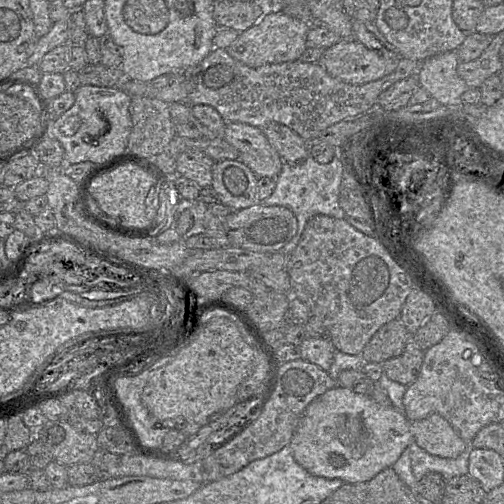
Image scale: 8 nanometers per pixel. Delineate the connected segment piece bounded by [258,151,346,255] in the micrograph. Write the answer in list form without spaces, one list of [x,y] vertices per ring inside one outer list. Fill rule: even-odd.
[[[341,151],[327,164],[318,163],[311,155],[299,164],[283,163],[282,169],[276,177],[276,187],[273,193],[264,200],[258,201],[263,206],[284,206],[290,209],[297,219],[297,233],[279,251],[287,255],[293,252],[312,216],[323,214],[336,218],[346,217],[338,202],[343,171],[344,160]]]

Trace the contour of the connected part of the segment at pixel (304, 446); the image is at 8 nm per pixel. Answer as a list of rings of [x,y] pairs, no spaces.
[[[337,385],[306,407],[289,445],[295,461],[310,474],[358,483],[392,467],[411,441],[411,421],[403,412]]]

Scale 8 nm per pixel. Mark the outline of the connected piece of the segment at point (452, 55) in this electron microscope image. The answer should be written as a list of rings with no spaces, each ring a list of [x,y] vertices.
[[[456,51],[443,52],[426,59],[418,71],[419,85],[443,105],[462,104],[461,96],[468,86],[457,73],[459,63]]]

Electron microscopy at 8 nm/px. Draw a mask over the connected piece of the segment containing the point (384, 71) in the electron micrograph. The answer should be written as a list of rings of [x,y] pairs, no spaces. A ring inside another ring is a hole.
[[[341,39],[325,49],[318,63],[332,77],[353,85],[363,85],[391,74],[402,57],[369,49],[355,40]]]

